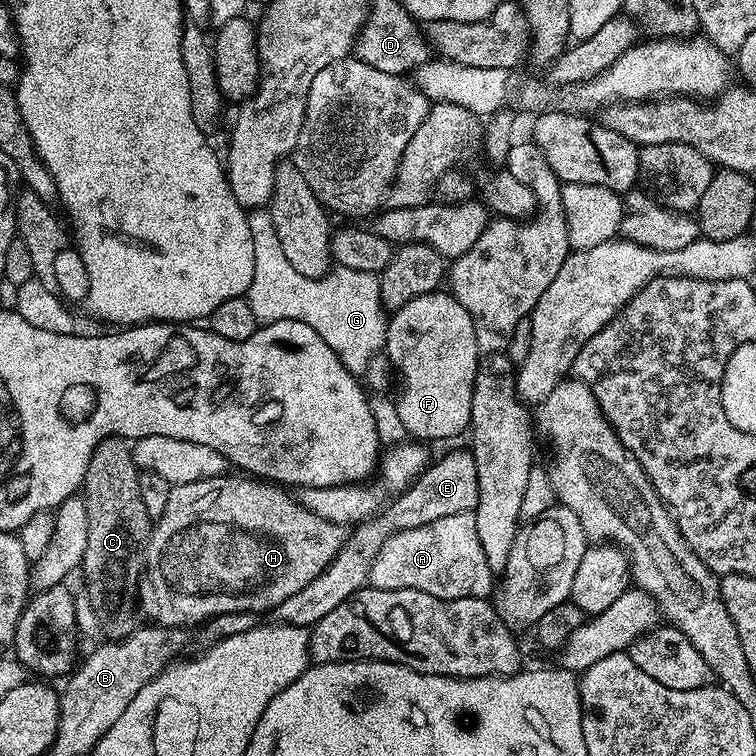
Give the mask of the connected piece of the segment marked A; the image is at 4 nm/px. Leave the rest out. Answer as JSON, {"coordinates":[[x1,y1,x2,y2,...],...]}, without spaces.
{"coordinates":[[472,512,447,515,426,526,412,527,395,532,379,548,369,572,369,585,378,589,416,589,433,594,443,600,454,598,478,597,485,599,494,590,494,573,486,562,482,544,478,539,476,518]]}

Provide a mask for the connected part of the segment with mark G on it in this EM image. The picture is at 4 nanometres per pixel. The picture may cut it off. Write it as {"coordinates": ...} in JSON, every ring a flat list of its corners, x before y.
{"coordinates":[[267,207,251,209,248,221,254,241,254,275,246,298,257,321,305,322,318,331,319,337,335,350,353,375,363,375,369,362,387,345,388,318,381,302,379,275,338,266,322,278,309,278,287,261]]}

